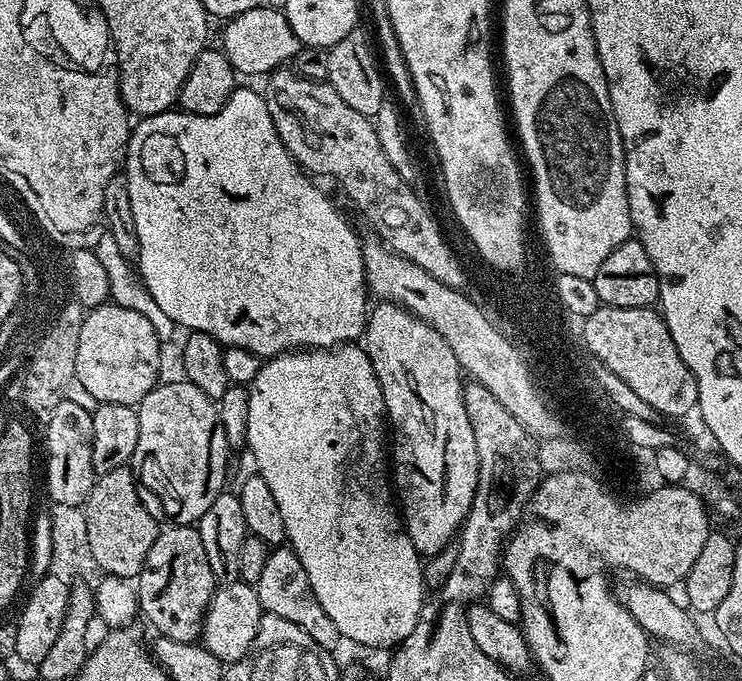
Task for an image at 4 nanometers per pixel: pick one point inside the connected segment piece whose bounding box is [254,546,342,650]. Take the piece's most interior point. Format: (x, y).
(283, 590)

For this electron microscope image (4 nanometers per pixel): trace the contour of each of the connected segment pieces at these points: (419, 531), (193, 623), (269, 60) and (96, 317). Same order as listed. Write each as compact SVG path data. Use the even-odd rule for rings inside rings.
M380 302L369 311L368 325L364 327L362 337L362 347L374 366L378 386L382 386L384 411L387 423L390 425L390 472L394 477L394 488L398 493L399 507L402 509L404 529L410 534L410 542L414 542L414 546L420 552L421 557L429 558L448 544L453 543L454 537L459 533L464 523L464 519L468 517L470 506L476 500L476 484L480 480L478 446L474 442L474 430L470 426L470 418L466 414L466 406L464 405L466 380L462 375L458 358L454 358L454 350L450 350L450 346L446 346L446 338L442 338L442 334L438 334L438 330L434 330L434 326L430 326L422 318L418 318L413 312L408 312L398 304Z
M178 524L161 530L134 583L136 596L140 599L139 615L145 616L160 636L191 644L201 639L204 616L218 581L214 570L210 570L210 558L206 558L206 546L202 546L199 527Z
M261 6L254 10L246 10L231 17L225 24L228 25L224 28L222 50L241 77L263 77L265 74L271 74L277 68L287 65L302 47L300 39L296 37L294 30L290 30L290 22L279 7Z
M111 302L99 304L83 313L75 378L86 386L98 404L139 406L161 379L160 348L162 342L154 334L154 326L138 310L126 310Z

